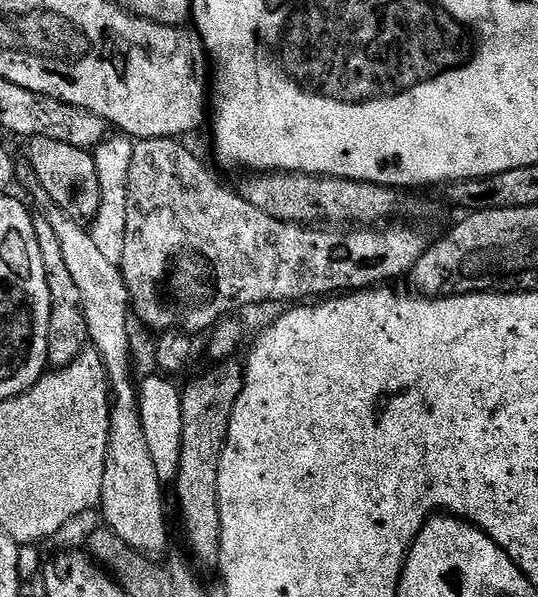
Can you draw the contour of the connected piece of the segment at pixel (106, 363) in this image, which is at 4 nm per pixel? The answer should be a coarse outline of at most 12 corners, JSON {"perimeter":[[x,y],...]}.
{"perimeter":[[35,188],[110,377],[105,528],[166,549],[166,501],[130,382],[130,292],[85,224]]}

